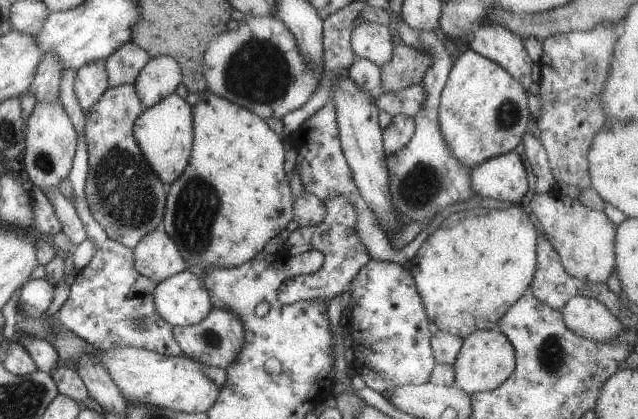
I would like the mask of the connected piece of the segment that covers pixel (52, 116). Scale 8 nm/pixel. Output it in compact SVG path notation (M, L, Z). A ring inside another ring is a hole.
M60 100L51 102L51 104L36 102L34 110L26 123L26 137L21 145L25 152L23 158L25 172L29 175L34 187L39 188L39 190L53 188L61 180L67 178L70 173L77 146L75 126L73 126L73 122L65 112Z

